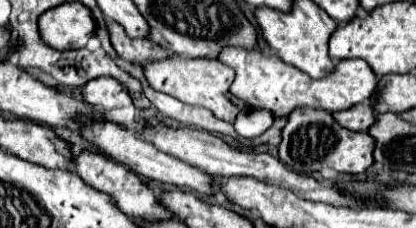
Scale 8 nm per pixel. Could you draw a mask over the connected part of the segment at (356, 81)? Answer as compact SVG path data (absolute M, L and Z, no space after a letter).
M227 46L219 54L219 60L235 70L235 82L231 94L245 100L251 108L269 110L273 116L287 116L295 108L321 108L327 112L347 110L355 104L367 102L377 92L377 74L365 60L343 60L337 64L337 70L321 80L313 80L299 68L293 68L279 60L277 56L267 56L259 50L245 52L243 48Z

